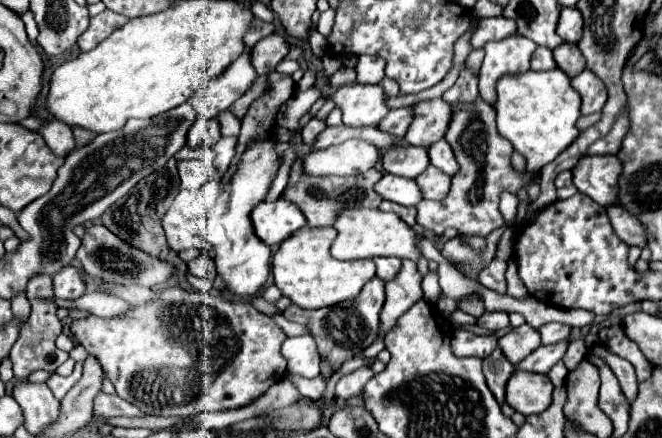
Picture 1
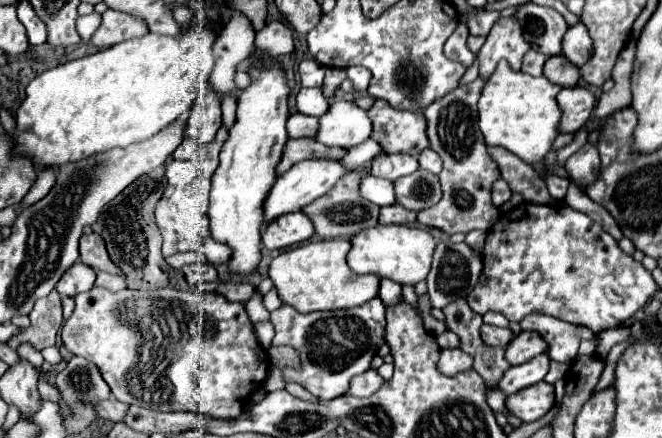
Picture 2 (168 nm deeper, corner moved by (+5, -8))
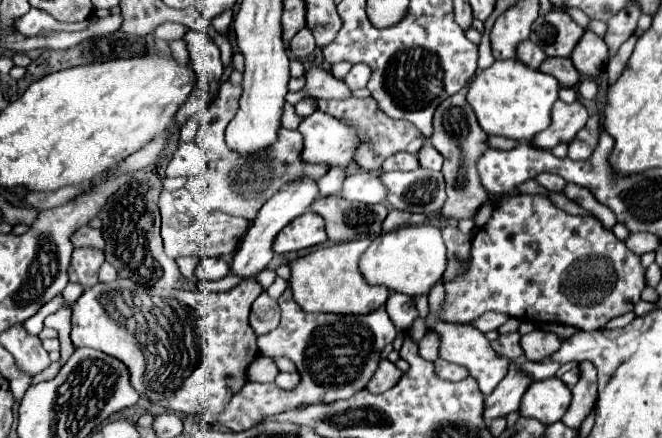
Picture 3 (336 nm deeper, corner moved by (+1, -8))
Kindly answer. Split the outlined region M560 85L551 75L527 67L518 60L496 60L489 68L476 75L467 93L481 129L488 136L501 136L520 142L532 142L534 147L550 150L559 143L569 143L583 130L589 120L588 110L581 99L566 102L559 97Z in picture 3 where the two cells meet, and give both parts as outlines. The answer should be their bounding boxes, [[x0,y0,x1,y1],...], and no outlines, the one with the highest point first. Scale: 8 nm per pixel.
[[467,60,560,142],[533,99,590,150]]

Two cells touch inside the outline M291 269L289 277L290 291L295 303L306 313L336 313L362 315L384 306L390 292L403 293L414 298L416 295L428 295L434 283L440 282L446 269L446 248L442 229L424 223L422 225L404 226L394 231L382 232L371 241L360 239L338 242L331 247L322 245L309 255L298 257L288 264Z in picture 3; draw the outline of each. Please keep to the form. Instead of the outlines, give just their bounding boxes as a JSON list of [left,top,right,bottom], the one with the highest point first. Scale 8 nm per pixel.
[[358,223,446,298],[288,239,390,315]]

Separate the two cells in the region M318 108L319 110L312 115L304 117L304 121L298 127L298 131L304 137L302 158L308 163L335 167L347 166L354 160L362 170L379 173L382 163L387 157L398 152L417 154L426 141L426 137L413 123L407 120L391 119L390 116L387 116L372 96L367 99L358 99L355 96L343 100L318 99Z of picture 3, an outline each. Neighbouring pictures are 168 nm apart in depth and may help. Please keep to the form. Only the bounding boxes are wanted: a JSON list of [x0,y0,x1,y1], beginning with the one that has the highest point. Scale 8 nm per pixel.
[[318,96,426,173],[298,110,360,166]]

